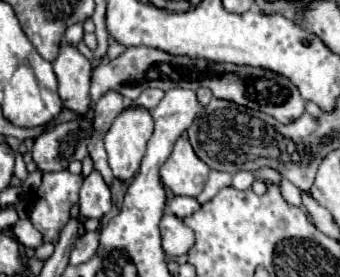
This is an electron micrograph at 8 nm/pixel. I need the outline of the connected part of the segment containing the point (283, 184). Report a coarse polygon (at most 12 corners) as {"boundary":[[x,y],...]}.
{"boundary":[[288,179],[280,181],[280,193],[290,205],[302,205],[302,195]]}

